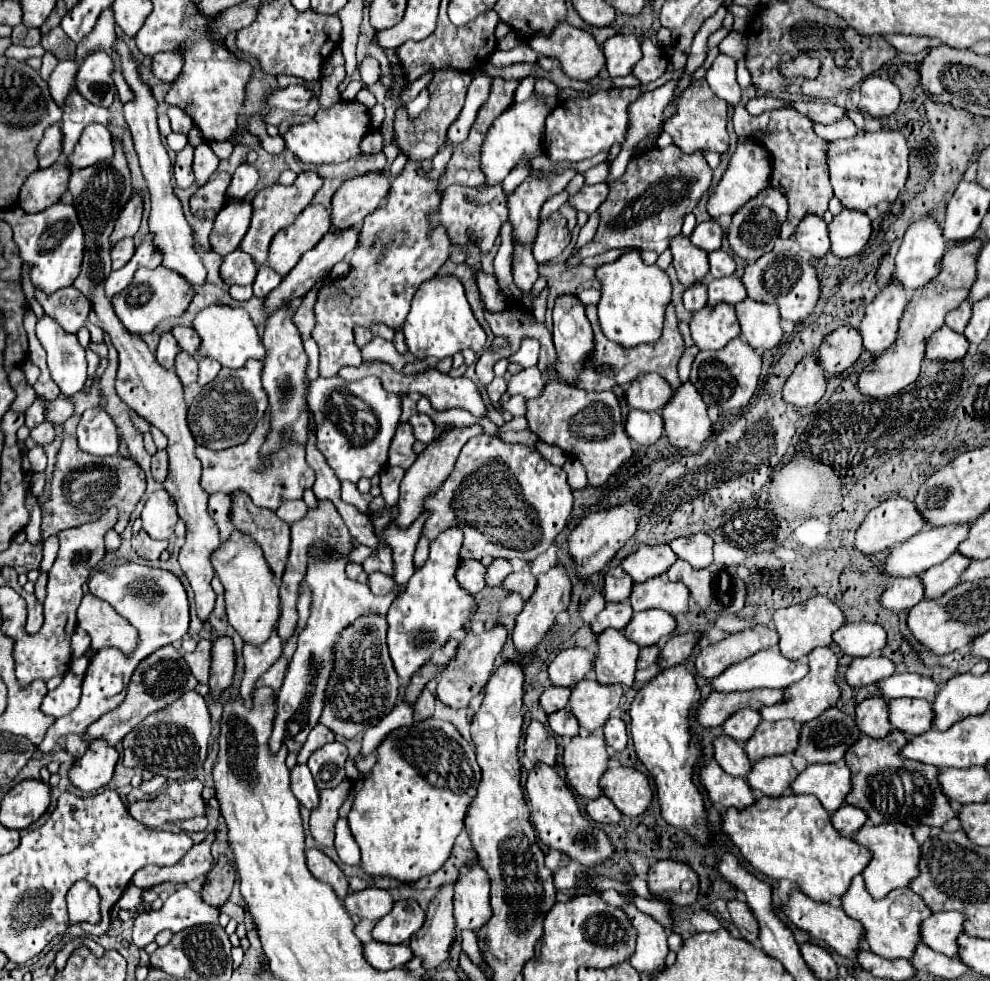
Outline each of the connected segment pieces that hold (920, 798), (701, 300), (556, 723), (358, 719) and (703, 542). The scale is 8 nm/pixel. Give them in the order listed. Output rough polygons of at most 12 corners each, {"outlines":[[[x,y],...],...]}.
{"outlines":[[[899,732],[845,752],[845,802],[873,824],[955,818],[939,770],[903,760]],[[705,280],[685,288],[683,304],[695,312],[707,304]],[[567,708],[549,714],[557,736],[577,736],[579,724]],[[385,618],[357,620],[335,646],[319,722],[343,738],[399,700]],[[703,532],[669,546],[697,570],[713,562],[713,540]]]}

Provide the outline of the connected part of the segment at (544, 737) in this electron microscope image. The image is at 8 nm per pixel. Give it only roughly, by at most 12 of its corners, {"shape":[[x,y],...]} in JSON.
{"shape":[[537,720],[525,730],[531,764],[555,764],[555,738]]}

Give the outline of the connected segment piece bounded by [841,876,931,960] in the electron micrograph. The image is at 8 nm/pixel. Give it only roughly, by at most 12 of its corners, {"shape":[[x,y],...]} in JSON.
{"shape":[[861,876],[841,898],[871,952],[911,958],[931,916],[911,888],[875,900]]}

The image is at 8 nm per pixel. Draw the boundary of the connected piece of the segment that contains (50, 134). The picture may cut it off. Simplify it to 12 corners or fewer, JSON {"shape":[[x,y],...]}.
{"shape":[[49,126],[37,146],[39,168],[55,164],[61,156],[61,130]]}

